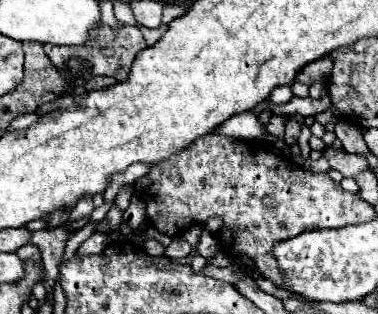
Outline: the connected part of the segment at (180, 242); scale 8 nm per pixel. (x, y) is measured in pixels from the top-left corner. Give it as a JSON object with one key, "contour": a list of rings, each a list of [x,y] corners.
{"contour":[[[174,237],[172,243],[166,249],[166,257],[174,257],[176,259],[176,257],[188,257],[188,255],[190,255],[188,241],[182,239],[182,237]]]}

